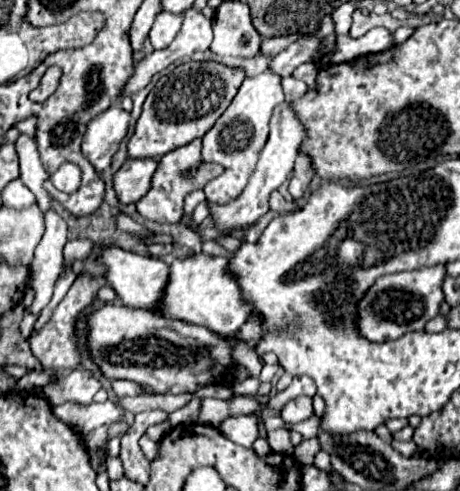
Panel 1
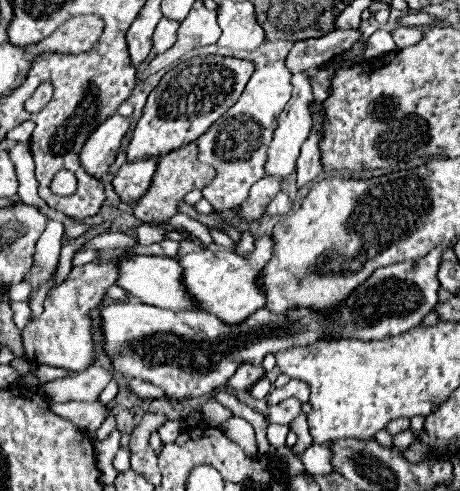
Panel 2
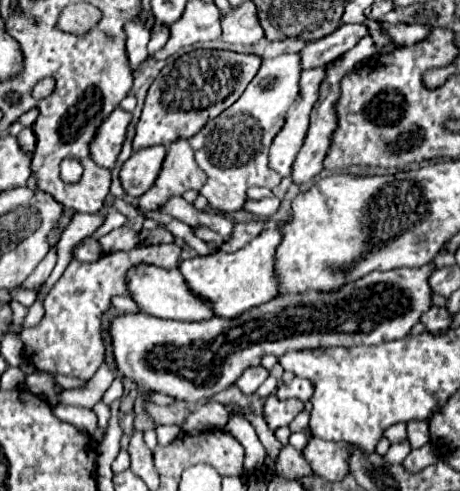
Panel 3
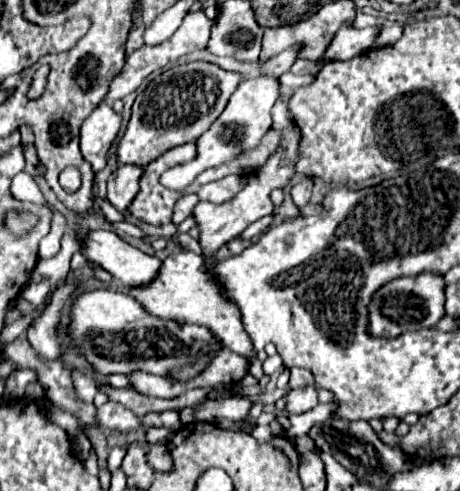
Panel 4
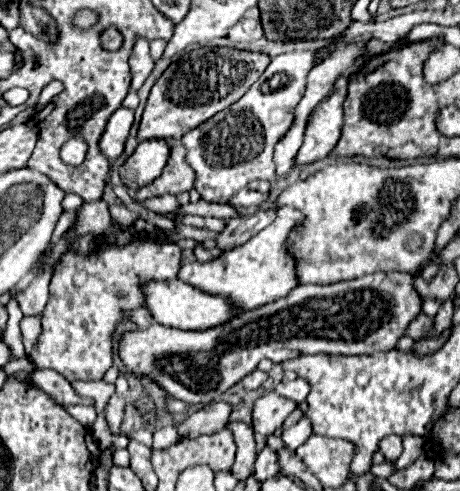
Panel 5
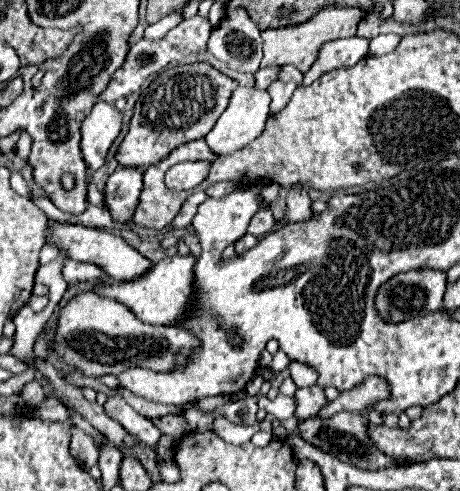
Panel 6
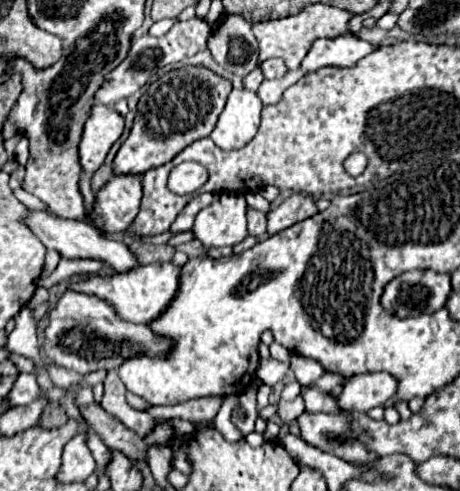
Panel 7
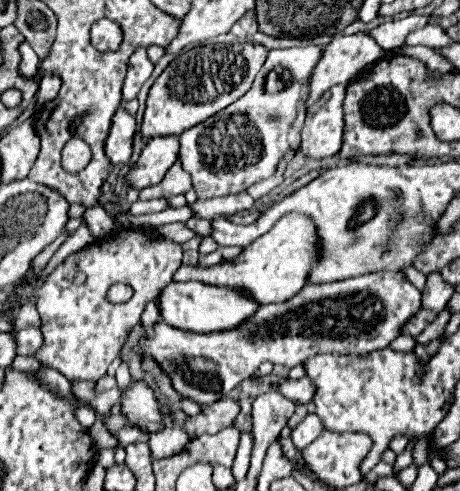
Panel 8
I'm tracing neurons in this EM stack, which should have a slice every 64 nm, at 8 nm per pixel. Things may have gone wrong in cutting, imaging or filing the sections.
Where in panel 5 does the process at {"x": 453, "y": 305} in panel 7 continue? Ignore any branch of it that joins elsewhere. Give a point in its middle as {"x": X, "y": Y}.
{"x": 443, "y": 287}

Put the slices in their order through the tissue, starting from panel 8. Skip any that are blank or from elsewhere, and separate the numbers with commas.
8, 5, 3, 2, 1, 4, 6, 7

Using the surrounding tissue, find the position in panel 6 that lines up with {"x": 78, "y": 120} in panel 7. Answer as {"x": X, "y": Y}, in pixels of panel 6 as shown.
{"x": 78, "y": 117}

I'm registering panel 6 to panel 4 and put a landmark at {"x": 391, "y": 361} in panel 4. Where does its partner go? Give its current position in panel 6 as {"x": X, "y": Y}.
{"x": 392, "y": 354}

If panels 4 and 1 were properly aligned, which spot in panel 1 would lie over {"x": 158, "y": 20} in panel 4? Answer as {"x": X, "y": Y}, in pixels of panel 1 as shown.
{"x": 163, "y": 22}

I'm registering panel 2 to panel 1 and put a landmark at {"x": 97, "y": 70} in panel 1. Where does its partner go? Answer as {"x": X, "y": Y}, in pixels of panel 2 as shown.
{"x": 93, "y": 78}

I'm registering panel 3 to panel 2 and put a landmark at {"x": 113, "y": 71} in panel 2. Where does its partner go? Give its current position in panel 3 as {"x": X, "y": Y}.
{"x": 112, "y": 62}

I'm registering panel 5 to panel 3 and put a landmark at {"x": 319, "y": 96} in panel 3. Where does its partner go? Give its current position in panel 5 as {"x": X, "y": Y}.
{"x": 321, "y": 95}

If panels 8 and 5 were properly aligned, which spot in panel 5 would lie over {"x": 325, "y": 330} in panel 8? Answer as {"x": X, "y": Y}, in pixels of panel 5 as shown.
{"x": 322, "y": 332}

